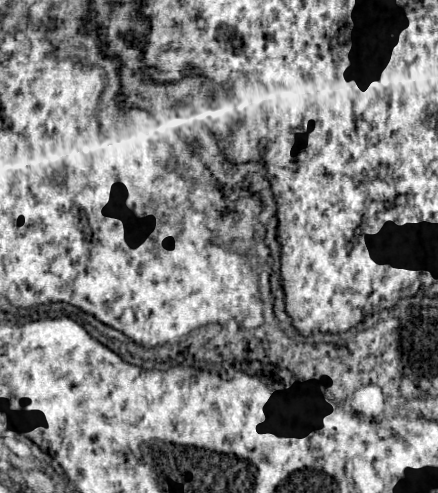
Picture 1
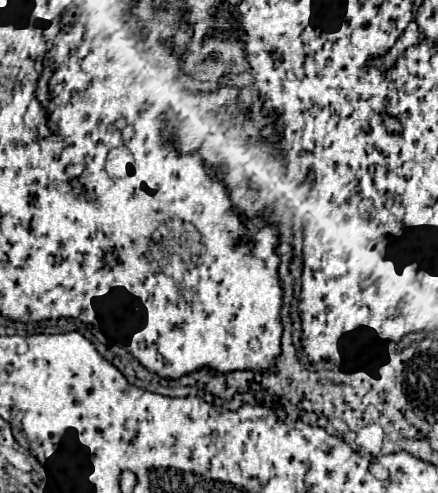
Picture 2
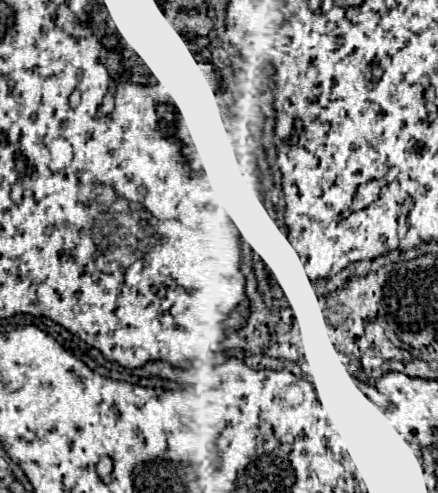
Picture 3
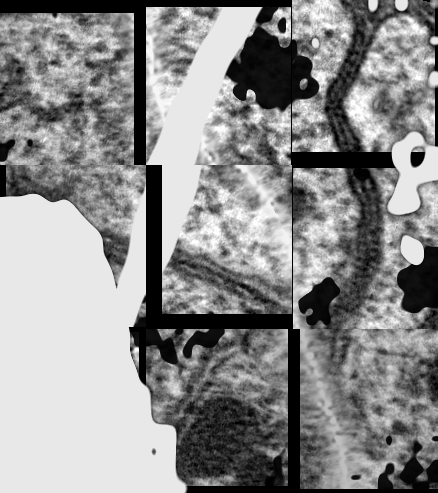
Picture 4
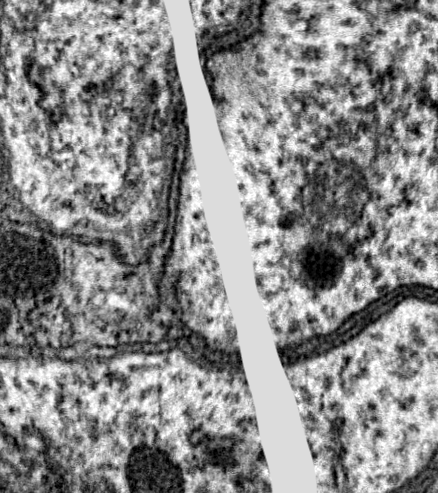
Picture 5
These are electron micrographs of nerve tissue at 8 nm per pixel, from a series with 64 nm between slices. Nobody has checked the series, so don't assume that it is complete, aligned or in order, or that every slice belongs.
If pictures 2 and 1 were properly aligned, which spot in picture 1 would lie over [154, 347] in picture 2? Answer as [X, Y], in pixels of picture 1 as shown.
[147, 326]

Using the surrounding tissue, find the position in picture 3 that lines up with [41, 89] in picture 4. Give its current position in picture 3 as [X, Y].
[88, 72]

